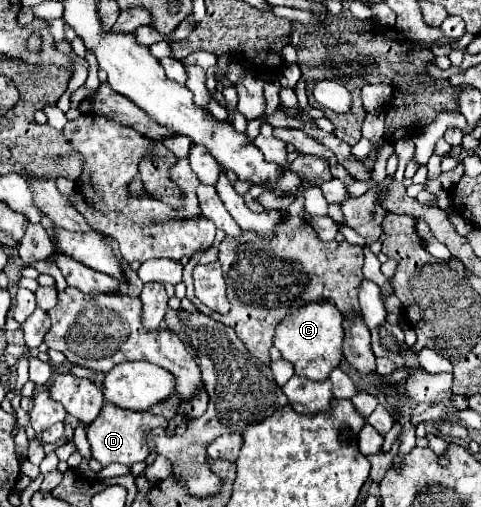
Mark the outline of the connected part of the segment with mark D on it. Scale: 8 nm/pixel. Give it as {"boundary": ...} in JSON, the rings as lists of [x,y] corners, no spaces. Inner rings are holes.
{"boundary":[[[106,403],[98,415],[98,419],[94,419],[86,433],[88,433],[88,441],[90,441],[90,449],[92,449],[92,457],[96,461],[102,463],[102,467],[108,467],[110,463],[122,463],[122,465],[134,465],[138,461],[144,461],[148,451],[146,445],[146,433],[154,428],[167,428],[168,421],[164,417],[156,417],[150,411],[138,413],[138,411],[130,411],[130,409],[120,409],[112,403]]]}

